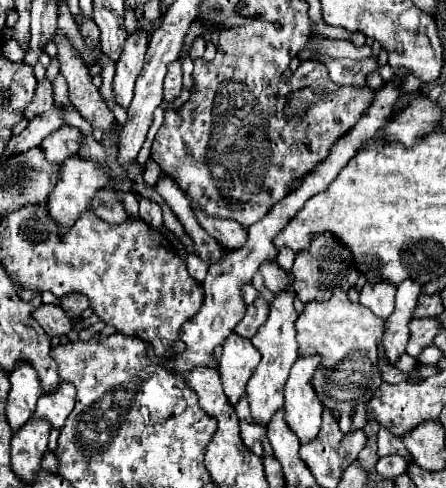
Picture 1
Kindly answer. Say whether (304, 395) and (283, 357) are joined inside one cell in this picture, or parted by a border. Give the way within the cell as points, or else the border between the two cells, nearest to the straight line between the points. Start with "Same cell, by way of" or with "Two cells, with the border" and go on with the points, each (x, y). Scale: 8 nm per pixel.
Two cells, with the border (284, 406), (284, 385), (285, 382), (288, 381), (291, 368), (294, 366), (294, 363), (296, 362), (296, 359), (298, 359), (299, 356)

